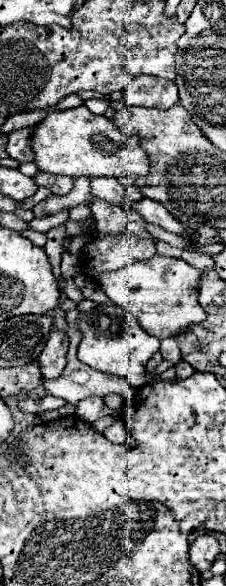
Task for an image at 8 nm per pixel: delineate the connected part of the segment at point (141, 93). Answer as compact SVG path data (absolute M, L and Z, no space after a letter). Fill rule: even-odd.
M137 76L125 90L125 104L145 108L169 108L179 102L175 82L157 76Z

